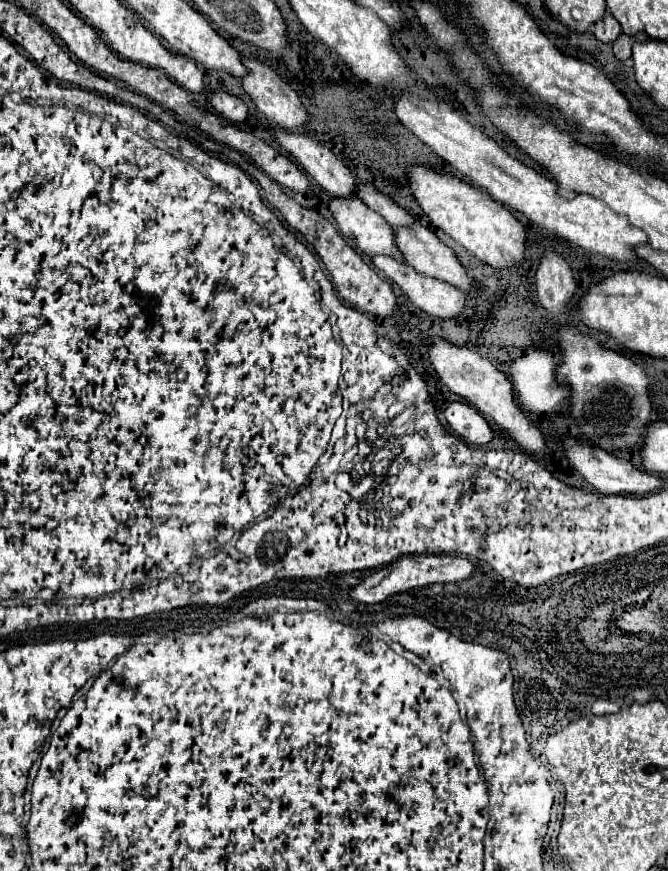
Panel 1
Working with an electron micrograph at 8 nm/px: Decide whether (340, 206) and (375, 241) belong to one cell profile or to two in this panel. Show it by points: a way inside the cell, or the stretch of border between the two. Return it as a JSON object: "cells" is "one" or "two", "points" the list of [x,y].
{"cells":"one","points":[[375,237]]}

